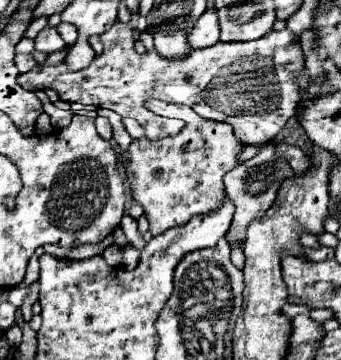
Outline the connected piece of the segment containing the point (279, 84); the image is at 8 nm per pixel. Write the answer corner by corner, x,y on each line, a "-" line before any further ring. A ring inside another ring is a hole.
116,21
110,31
106,31
104,53
96,55
92,63
80,71
66,71
64,59
70,47
50,53
44,63
34,65
28,73
18,77
18,85
26,91
44,91
54,89
62,101
82,103
92,107
106,107
116,111
120,117
132,117
144,127
144,135
148,139
162,139
168,135
176,135
182,129
182,121
164,119
150,113
144,107
148,97
158,97
168,103
186,103
200,117
208,121
222,121
234,127
236,137
242,145
264,145
274,141
278,131
286,125
286,121
296,113
300,93
296,87
296,77
304,67
304,55
300,43
292,39
288,29
270,33
270,53
264,53
262,59
268,59
266,69
258,69
250,75
250,79
242,81
242,85
208,85
220,71
214,71
214,55
186,55
186,59
162,59
158,51
146,51
138,55
134,51
132,25
-
256,93
256,95
242,95
-
136,97
136,99
134,99

